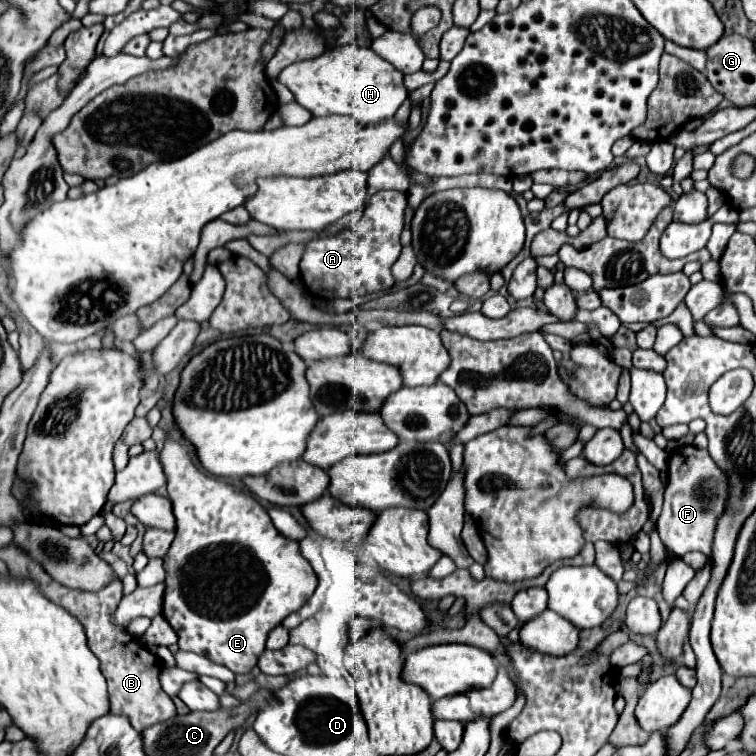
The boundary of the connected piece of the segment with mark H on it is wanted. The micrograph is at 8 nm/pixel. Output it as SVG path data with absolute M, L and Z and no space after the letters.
M360 45L334 47L316 59L294 63L280 73L278 81L294 93L294 99L308 109L312 117L348 115L360 125L374 125L392 119L408 97L404 75L388 61L380 59L370 47Z

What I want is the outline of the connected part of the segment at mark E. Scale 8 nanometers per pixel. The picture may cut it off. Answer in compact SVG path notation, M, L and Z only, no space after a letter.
M170 437L164 439L160 463L168 479L168 497L176 517L176 539L164 561L164 617L172 629L178 631L180 649L204 655L234 673L250 673L266 649L268 633L308 601L318 585L316 575L310 563L300 555L298 541L286 539L276 531L260 501L248 491L200 471L184 443Z

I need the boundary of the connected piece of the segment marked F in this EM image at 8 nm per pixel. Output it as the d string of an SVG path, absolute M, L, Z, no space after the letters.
M682 445L668 459L668 485L664 491L664 509L658 517L658 533L666 549L676 557L690 551L700 551L704 555L712 553L714 533L718 519L726 511L730 497L730 479L722 467L708 455L706 449L694 445Z

